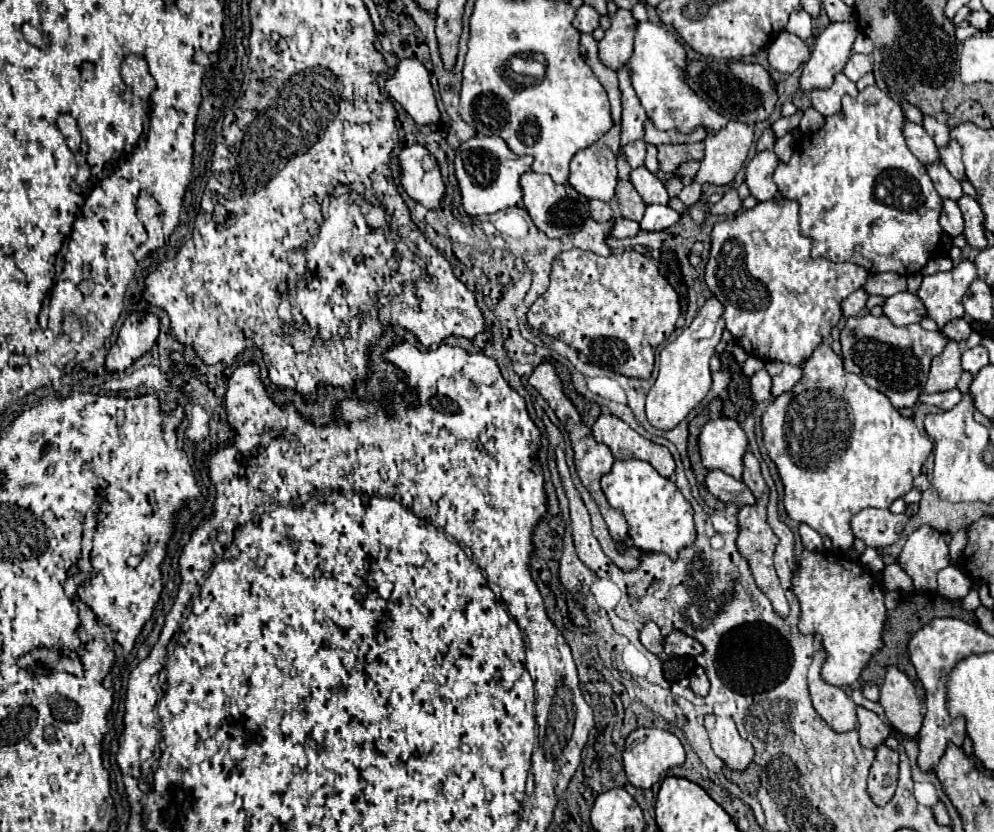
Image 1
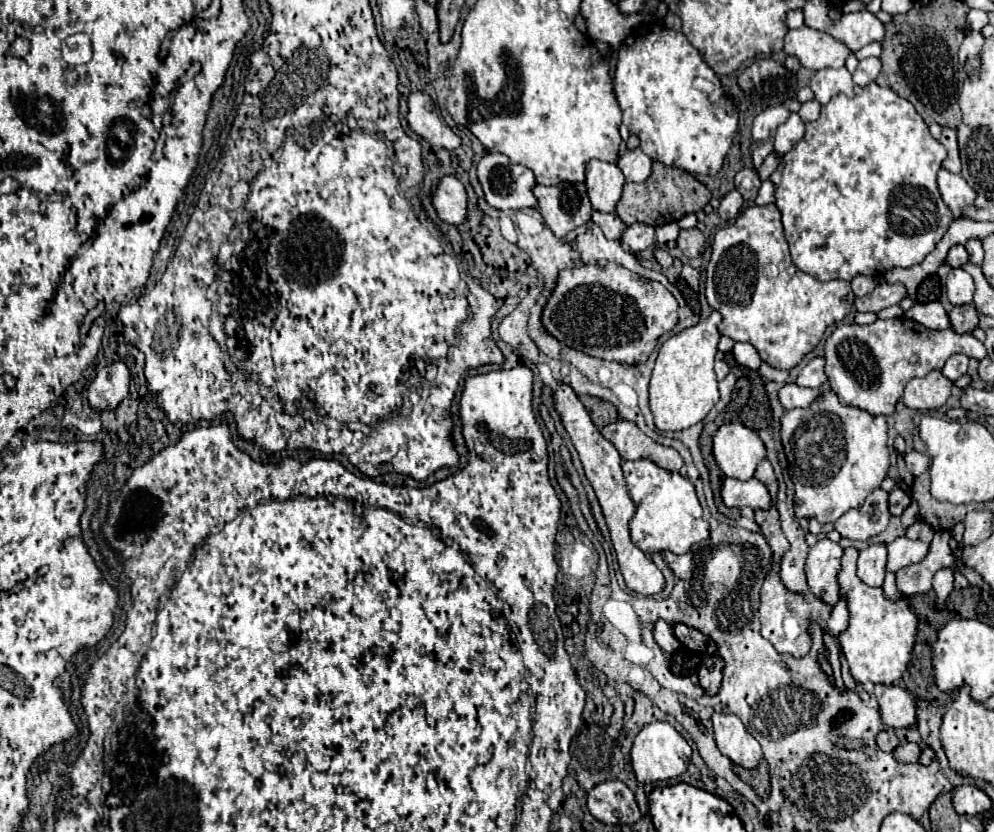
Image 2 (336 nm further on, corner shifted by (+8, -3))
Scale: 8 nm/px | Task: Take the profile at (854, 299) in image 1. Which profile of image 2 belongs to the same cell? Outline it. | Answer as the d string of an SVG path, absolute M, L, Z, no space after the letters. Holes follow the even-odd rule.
M882 282L878 284L870 294L856 298L854 306L858 312L880 312L882 308L898 304L906 296L904 284L888 284Z

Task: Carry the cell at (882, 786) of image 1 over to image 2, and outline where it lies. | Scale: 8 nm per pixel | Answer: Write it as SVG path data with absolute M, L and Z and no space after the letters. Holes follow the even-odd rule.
M900 744L896 750L894 750L894 756L898 762L902 764L912 764L912 762L918 762L918 756L920 756L920 746L918 744Z

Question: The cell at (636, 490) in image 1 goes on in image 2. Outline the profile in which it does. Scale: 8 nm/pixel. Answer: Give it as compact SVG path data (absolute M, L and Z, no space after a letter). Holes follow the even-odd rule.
M650 460L622 462L628 494L636 504L636 512L630 520L630 538L646 554L670 550L674 554L686 554L692 544L708 538L708 522L702 520L702 508L696 498L692 482L678 474L656 466Z

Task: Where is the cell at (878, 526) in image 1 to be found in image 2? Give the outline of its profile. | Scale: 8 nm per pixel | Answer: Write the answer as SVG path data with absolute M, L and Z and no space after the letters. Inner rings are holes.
M878 488L866 498L862 508L848 510L844 516L840 516L834 528L840 532L842 538L866 542L872 536L882 534L888 528L888 520L888 492Z

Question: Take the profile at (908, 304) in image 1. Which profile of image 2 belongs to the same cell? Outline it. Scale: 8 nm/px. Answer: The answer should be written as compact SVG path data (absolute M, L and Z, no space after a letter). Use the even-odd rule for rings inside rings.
M916 302L910 310L904 312L904 318L916 320L918 324L922 324L930 330L946 330L950 326L948 314L940 302L926 302L926 304Z

